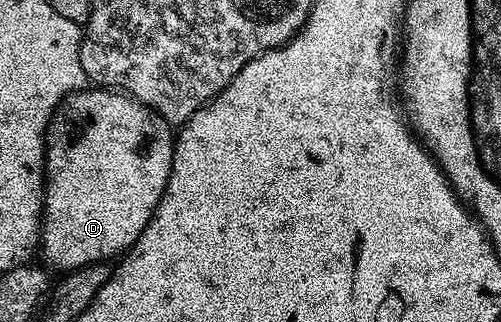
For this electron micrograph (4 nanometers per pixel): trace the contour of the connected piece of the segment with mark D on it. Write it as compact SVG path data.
M85 87L78 93L71 93L69 97L65 97L60 102L56 114L53 115L52 121L48 125L48 131L44 134L44 212L40 226L42 253L44 249L44 257L49 261L47 264L53 270L56 268L64 269L60 271L71 271L80 269L83 265L111 262L127 253L128 248L138 239L138 235L142 235L142 231L148 226L154 215L156 205L162 199L168 177L172 174L174 133L173 130L168 129L171 129L169 122L165 121L159 113L149 111L143 101L138 101L135 97L112 87Z

